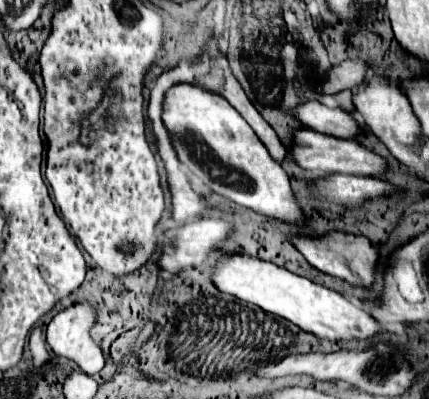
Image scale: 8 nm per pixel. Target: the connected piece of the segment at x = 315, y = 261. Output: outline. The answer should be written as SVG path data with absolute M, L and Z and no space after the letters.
M328 232L320 240L294 238L292 242L304 254L304 258L314 268L318 268L320 272L342 278L352 286L370 288L374 284L376 266L378 266L378 250L372 246L372 242L366 236L354 236L354 234L344 234L344 232Z

